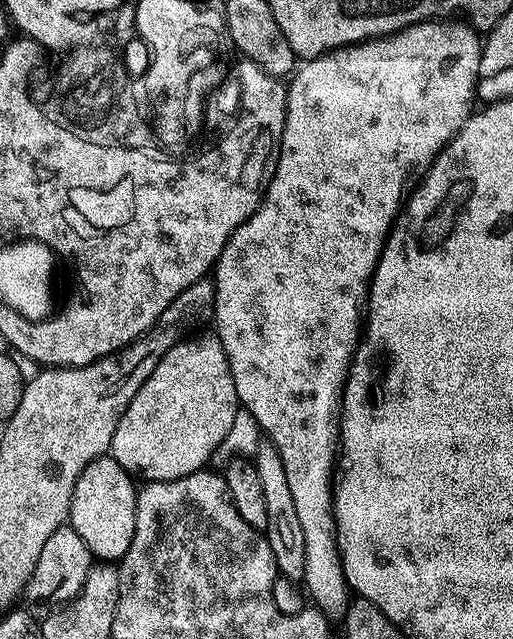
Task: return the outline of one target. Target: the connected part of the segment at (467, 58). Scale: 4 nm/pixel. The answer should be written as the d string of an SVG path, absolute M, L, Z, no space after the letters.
M458 23L413 24L412 27L404 28L403 31L395 32L391 36L367 40L364 44L351 44L347 48L336 48L325 56L306 60L292 73L287 84L289 89L287 114L275 174L271 178L269 189L265 192L265 199L257 208L257 213L250 220L239 225L231 234L227 246L223 246L221 257L217 259L215 271L211 276L213 288L216 289L212 323L217 324L215 335L221 342L221 349L227 354L227 362L231 366L231 378L235 378L235 390L240 407L252 414L257 425L261 427L264 439L273 445L279 458L283 458L283 471L287 474L287 483L295 501L299 526L303 526L303 546L307 546L304 591L319 611L330 618L336 617L335 615L337 618L344 617L351 601L351 589L345 581L337 545L337 527L333 517L333 481L335 457L339 452L341 392L345 388L345 378L349 373L349 364L353 360L353 351L357 348L357 341L361 339L363 331L363 301L369 295L369 283L381 257L385 237L393 229L403 207L403 197L406 195L405 183L408 182L409 175L416 168L428 169L433 159L442 152L449 139L465 124L475 108L482 41L474 29L455 24Z

